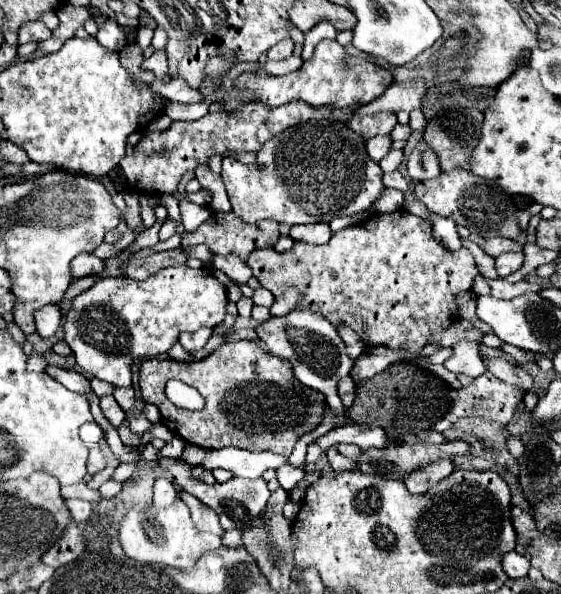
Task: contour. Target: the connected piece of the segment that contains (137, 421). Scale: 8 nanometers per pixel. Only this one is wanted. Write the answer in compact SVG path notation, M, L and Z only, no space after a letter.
M133 412L131 416L129 416L129 428L131 428L131 432L135 432L135 434L143 434L147 428L151 426L151 422L143 416L143 412Z

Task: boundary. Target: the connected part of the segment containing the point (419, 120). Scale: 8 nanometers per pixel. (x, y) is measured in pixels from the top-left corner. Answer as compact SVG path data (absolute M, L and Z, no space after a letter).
M413 110L410 113L409 125L412 128L412 131L421 132L424 130L427 121L421 110Z

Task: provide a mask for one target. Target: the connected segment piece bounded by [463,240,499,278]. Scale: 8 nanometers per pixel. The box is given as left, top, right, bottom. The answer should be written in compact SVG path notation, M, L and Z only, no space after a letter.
M463 240L463 246L473 254L481 276L485 276L485 278L499 278L499 276L497 276L497 270L495 270L495 260L493 260L489 254L485 254L485 252L483 252L477 244L473 244L471 240Z

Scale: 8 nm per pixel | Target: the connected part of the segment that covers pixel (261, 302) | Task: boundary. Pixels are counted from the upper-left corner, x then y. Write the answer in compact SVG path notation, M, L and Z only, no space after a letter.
M259 286L257 290L255 290L255 294L253 294L253 304L257 304L257 306L271 306L273 304L273 294L269 292L269 290L265 290L263 286Z

